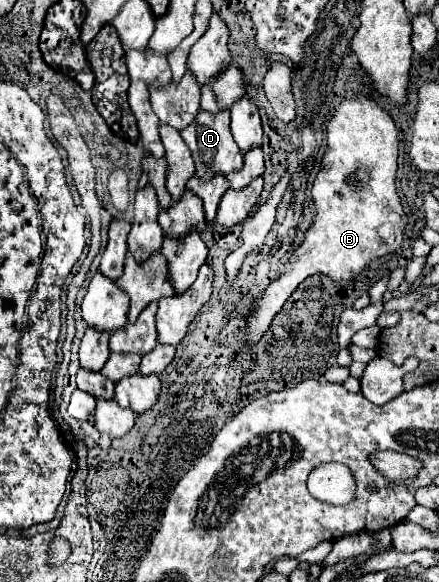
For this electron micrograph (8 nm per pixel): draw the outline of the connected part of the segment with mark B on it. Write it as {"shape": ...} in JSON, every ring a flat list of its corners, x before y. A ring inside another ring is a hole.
{"shape":[[355,97,343,101,337,109,331,121,327,123,327,151,323,157,323,167,313,183,313,201,317,209,317,217,313,227,305,233,303,245,291,255,289,263,283,269,283,275,273,281,261,299,255,301,255,307,249,313,249,327,245,333,247,343,257,343,263,333,267,331,271,319,283,303,291,297,291,293,299,287,301,281,315,273,329,275,335,281,355,281,361,277,363,269,367,269,377,257,389,255,393,251,399,251,405,237,405,211,401,205,401,199,397,195,395,187,395,173,397,173,397,157,399,157,399,137,397,129,393,125,393,119,389,113,371,101,369,97]]}

